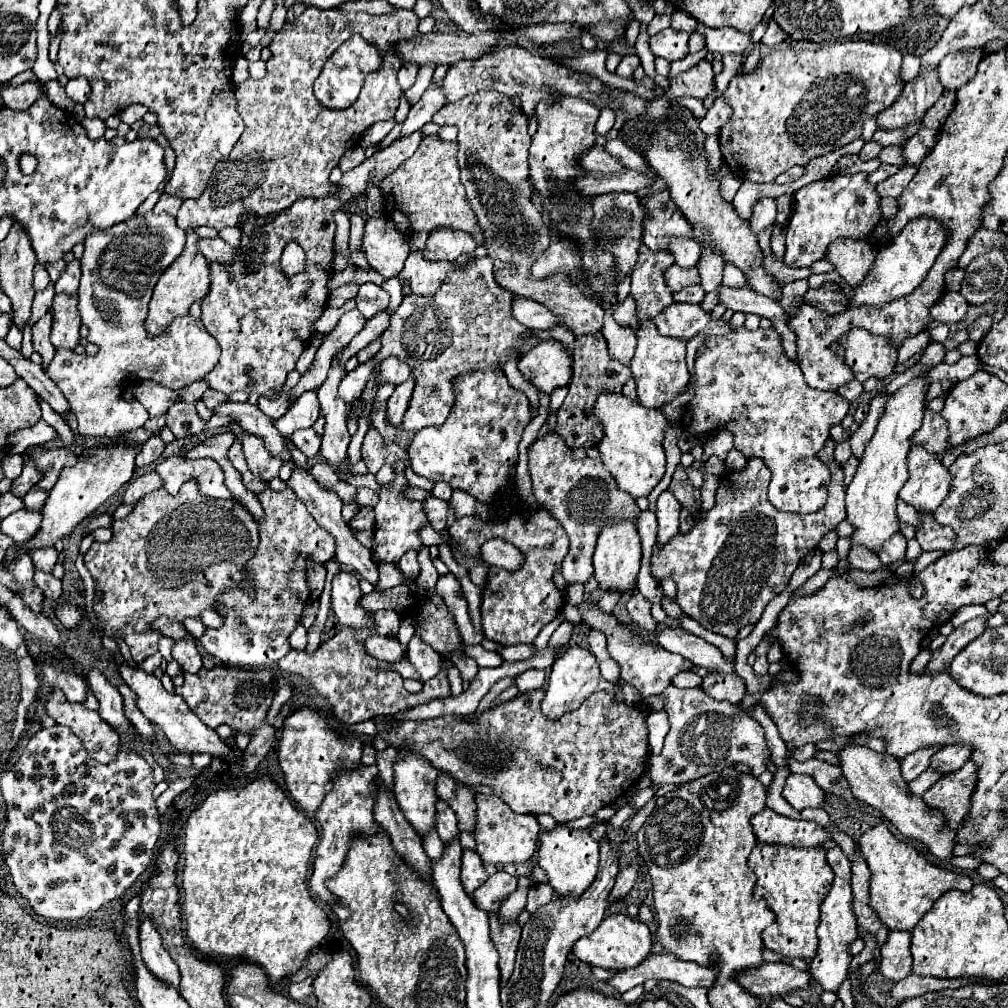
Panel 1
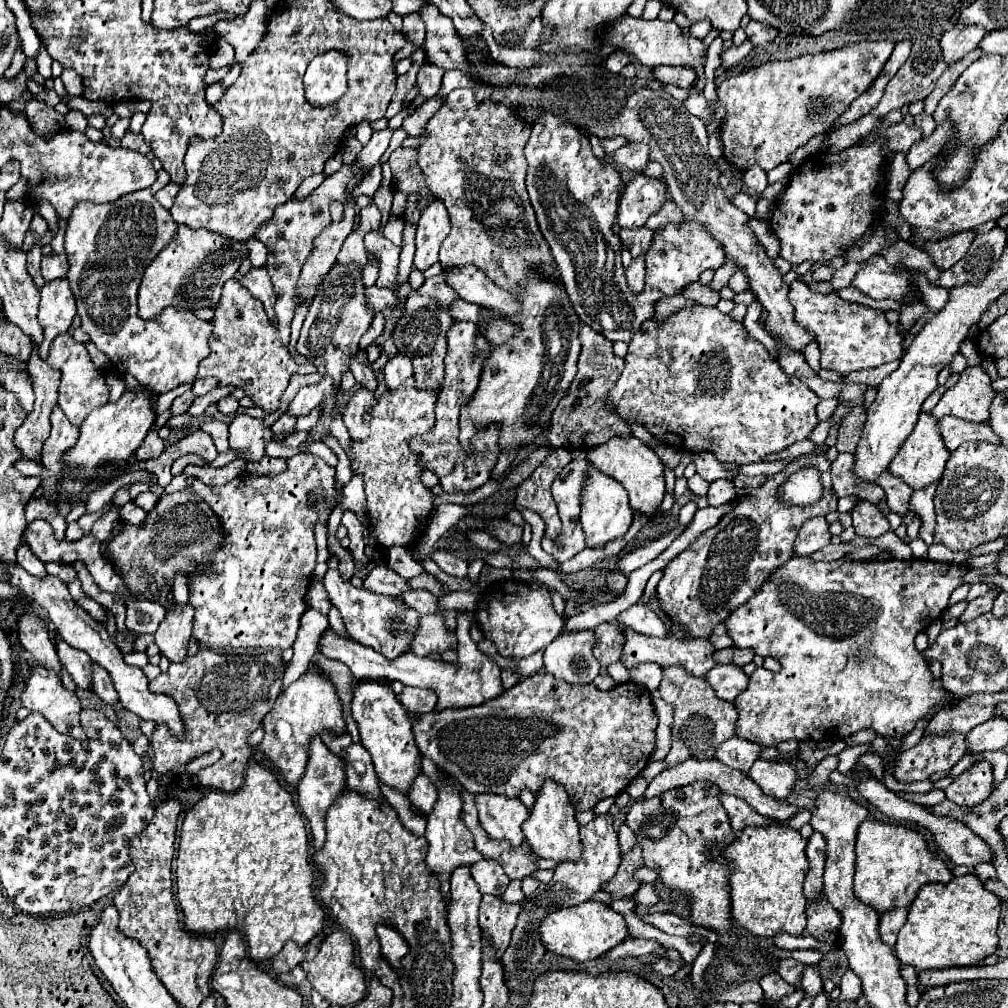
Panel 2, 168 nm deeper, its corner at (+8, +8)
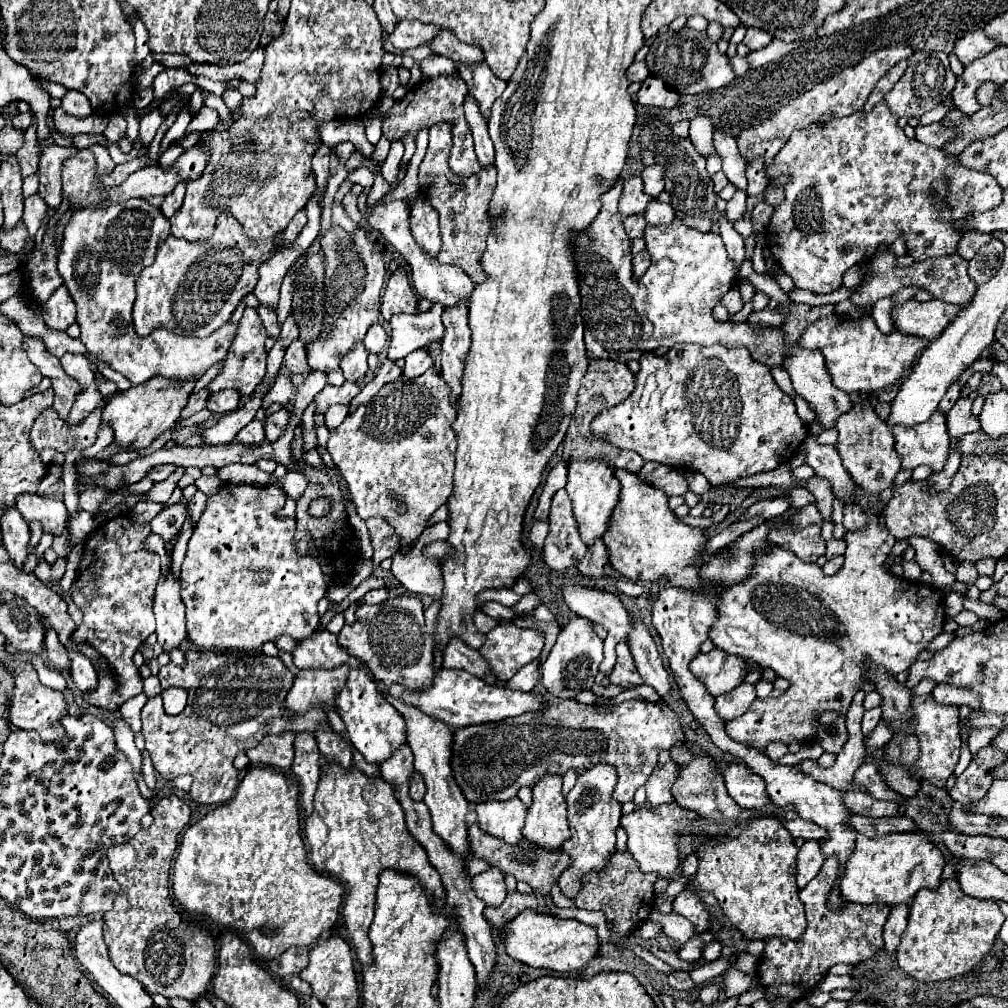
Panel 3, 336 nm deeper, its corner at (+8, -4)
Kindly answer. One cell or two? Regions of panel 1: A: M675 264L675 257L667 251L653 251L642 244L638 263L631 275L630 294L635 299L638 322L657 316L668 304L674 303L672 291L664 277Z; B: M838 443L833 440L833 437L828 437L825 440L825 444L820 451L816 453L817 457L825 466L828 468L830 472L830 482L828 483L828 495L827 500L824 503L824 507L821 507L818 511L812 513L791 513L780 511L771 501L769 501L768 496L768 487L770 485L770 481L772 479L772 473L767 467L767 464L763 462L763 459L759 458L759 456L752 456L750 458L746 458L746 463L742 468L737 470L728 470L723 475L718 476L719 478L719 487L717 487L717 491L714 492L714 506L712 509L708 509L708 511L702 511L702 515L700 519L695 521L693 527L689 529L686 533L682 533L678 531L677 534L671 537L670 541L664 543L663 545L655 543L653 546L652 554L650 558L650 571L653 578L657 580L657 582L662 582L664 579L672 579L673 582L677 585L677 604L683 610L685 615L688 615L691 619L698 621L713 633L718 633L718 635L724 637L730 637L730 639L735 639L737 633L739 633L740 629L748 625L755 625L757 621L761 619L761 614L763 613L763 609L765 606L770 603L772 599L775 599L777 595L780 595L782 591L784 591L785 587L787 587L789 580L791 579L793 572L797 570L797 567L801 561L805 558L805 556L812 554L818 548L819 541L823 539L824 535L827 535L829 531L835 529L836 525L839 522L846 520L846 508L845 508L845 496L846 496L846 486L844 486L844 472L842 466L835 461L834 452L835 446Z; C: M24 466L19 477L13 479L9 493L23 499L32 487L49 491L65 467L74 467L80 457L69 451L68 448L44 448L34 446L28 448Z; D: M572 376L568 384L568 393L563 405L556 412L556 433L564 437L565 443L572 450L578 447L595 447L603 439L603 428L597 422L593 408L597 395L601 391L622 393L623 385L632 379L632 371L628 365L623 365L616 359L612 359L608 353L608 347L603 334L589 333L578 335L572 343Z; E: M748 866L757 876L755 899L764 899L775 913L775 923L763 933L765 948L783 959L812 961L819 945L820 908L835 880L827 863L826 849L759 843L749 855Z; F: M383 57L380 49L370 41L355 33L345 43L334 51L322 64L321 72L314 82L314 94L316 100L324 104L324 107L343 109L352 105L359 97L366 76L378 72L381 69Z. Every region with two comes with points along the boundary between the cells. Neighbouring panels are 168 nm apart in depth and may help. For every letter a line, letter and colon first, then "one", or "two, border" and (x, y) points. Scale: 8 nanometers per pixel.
A: one
B: one
C: two, border (25, 459), (29, 459), (39, 472), (39, 479), (34, 485)
D: one
E: one
F: one

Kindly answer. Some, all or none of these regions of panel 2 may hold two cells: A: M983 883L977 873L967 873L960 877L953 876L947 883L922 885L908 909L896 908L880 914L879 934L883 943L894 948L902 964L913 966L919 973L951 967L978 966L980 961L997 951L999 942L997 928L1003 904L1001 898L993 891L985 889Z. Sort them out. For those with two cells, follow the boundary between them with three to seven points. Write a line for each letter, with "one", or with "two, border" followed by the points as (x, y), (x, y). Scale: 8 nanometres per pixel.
A: two, border (908, 909), (906, 919), (898, 930), (894, 947)

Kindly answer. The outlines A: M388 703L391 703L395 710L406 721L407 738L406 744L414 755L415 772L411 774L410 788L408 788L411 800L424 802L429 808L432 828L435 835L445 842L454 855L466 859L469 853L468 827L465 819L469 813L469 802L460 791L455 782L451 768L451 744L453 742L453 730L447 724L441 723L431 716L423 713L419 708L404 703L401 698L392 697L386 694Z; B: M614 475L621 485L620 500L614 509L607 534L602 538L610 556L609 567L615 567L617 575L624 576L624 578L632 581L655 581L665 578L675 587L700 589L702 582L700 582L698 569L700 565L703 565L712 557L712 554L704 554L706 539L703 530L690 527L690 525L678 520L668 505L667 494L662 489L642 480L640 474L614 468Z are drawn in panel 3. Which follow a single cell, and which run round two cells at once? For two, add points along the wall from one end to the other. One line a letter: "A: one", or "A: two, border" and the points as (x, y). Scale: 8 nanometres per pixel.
A: two, border (415, 772), (422, 777), (424, 782), (425, 792), (423, 801)
B: one

